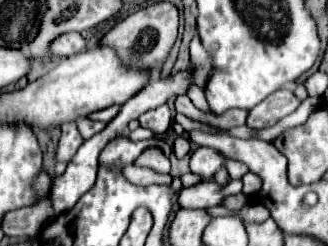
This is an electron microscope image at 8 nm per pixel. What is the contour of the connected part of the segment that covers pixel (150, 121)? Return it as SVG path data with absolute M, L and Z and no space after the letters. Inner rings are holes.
M163 104L159 108L153 108L153 110L145 112L143 116L139 116L139 124L143 128L151 128L157 136L161 136L171 124L171 110L169 110L169 106Z

